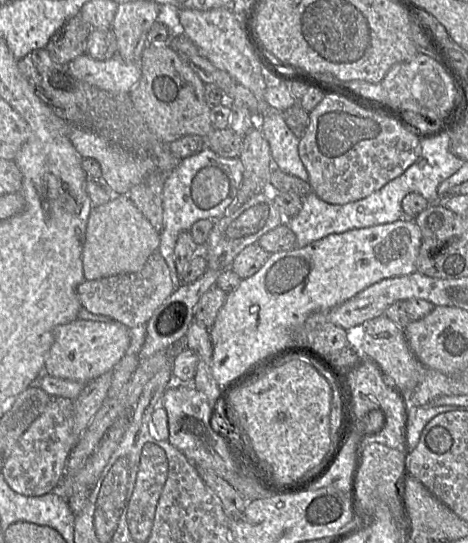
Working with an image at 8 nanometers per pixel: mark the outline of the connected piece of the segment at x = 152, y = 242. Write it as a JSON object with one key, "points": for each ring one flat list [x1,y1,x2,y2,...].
{"points":[[115,195,100,206,93,207,86,228,83,247,83,273,86,280,96,280,118,274,139,272,148,258,157,252,160,244,160,233,155,230,143,213,126,195]]}

